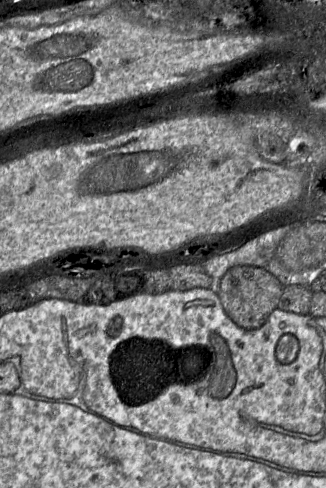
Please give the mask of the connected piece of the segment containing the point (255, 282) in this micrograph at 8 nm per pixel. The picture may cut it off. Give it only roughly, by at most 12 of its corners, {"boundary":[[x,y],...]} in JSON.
{"boundary":[[237,265],[218,283],[227,316],[258,329],[284,286],[264,268]]}

